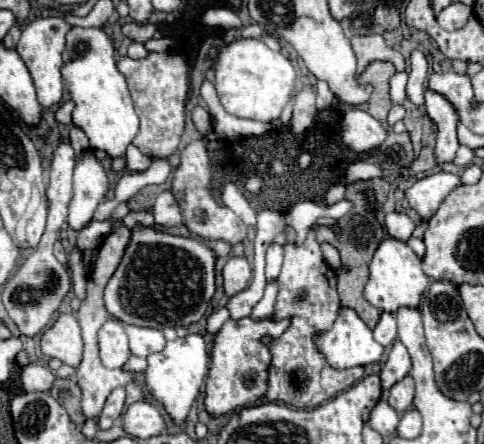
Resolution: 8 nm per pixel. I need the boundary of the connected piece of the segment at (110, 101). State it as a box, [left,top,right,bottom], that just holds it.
[62,27,138,171]

